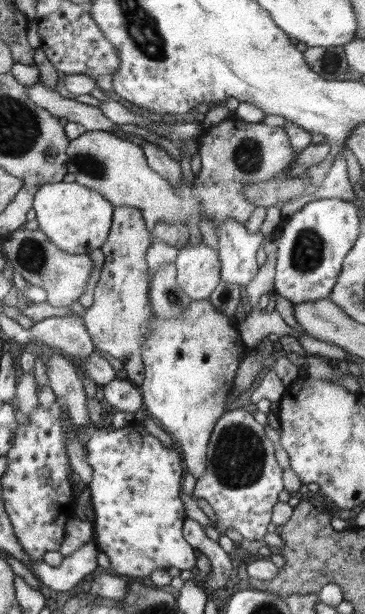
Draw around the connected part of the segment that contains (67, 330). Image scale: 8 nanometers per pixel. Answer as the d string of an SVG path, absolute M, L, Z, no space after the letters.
M80 315L53 316L39 320L32 328L24 329L23 335L24 339L28 340L28 346L36 341L52 350L62 350L72 356L76 361L76 368L79 368L84 376L82 386L87 398L96 398L98 385L86 375L86 369L84 369L86 358L90 358L96 349Z

